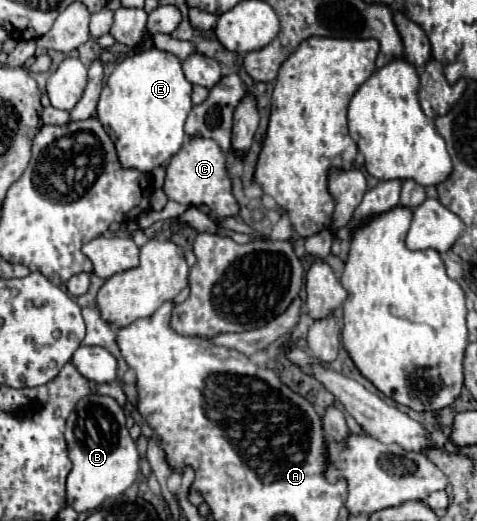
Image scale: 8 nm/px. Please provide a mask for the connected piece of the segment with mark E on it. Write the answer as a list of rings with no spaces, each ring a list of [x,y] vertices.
[[[150,48],[124,58],[102,88],[96,116],[112,132],[122,168],[152,172],[178,154],[184,144],[184,122],[192,110],[192,84],[184,78],[180,60],[164,50]]]

